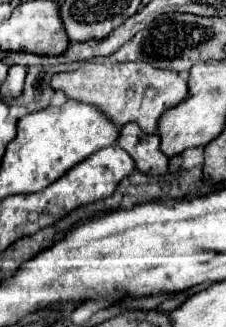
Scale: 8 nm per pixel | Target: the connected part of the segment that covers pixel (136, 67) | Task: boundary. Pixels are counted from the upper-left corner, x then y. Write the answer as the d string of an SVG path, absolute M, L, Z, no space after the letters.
M87 62L75 72L55 74L51 78L51 88L65 92L67 98L79 100L99 108L113 124L123 126L127 122L137 122L143 132L155 134L161 114L185 100L187 82L171 70L153 68L145 62L125 62L125 64L97 64Z

